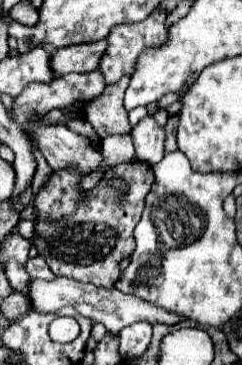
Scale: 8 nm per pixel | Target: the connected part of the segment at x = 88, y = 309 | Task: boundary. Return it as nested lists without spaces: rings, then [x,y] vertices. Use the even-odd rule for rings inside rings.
[[[55,277],[53,281],[39,281],[33,279],[29,284],[29,296],[35,303],[35,309],[41,313],[53,313],[65,305],[75,305],[75,309],[89,317],[95,323],[103,323],[107,329],[107,335],[118,335],[127,325],[137,323],[137,321],[147,321],[147,323],[165,323],[165,325],[177,325],[187,321],[187,317],[175,317],[175,313],[167,313],[165,309],[159,309],[135,295],[125,295],[117,289],[103,289],[95,287],[91,283],[79,283],[67,277]]]

